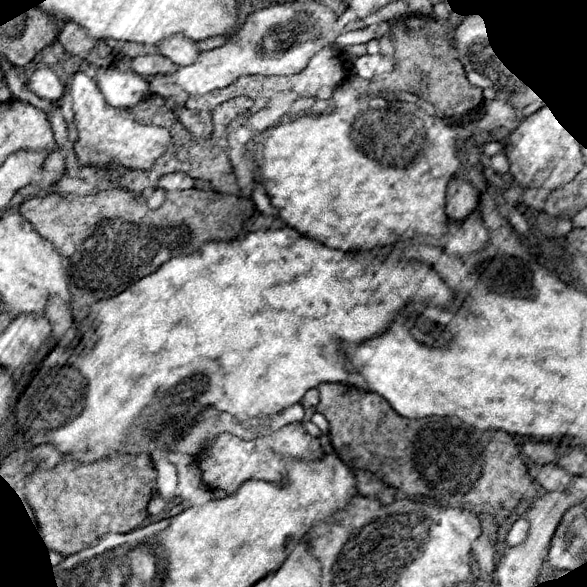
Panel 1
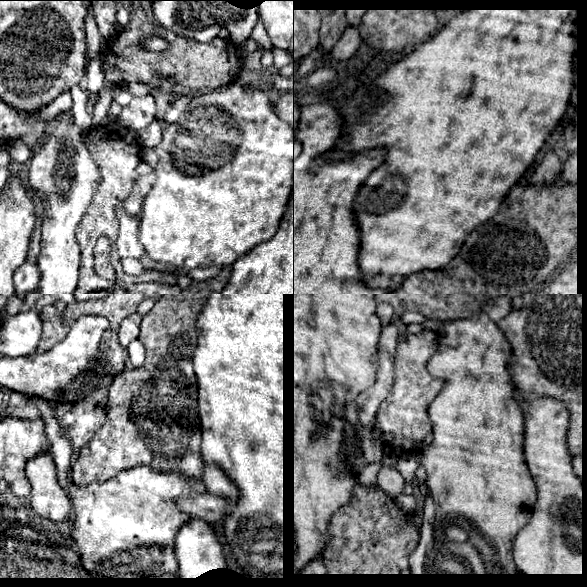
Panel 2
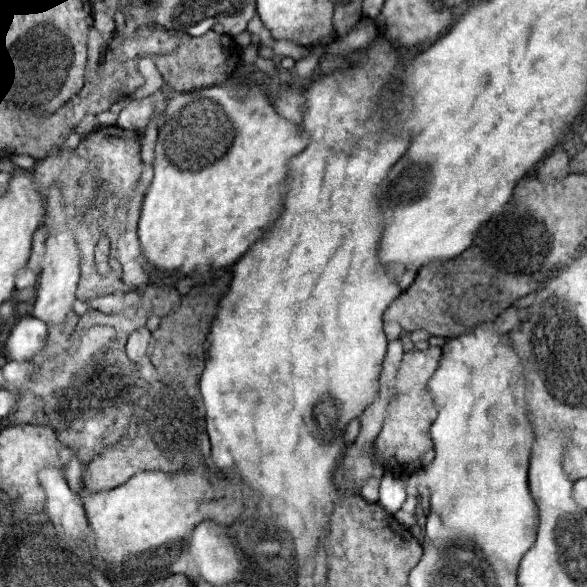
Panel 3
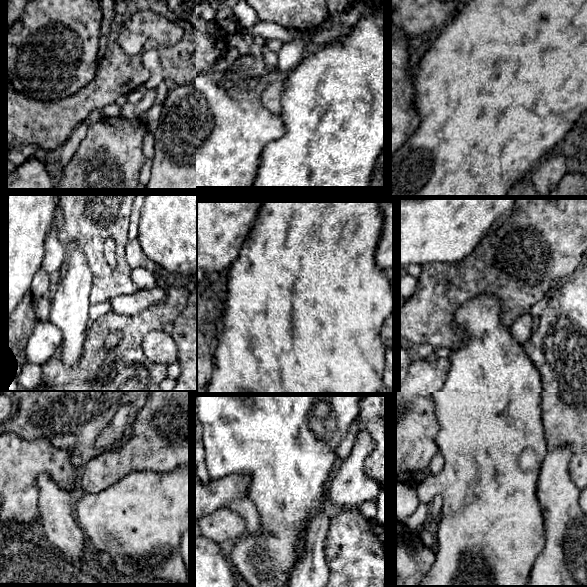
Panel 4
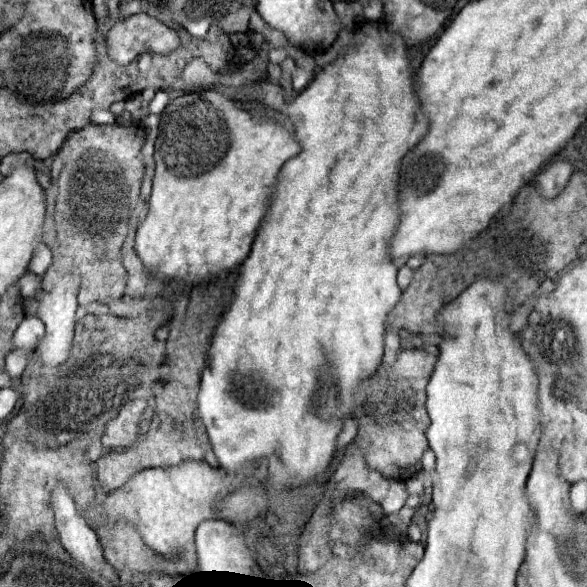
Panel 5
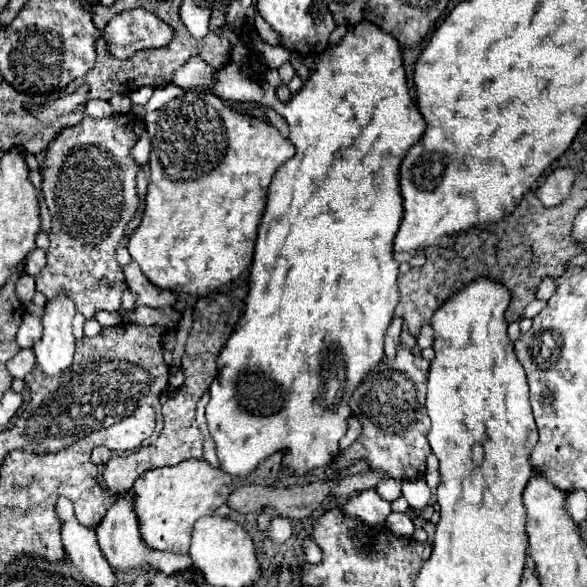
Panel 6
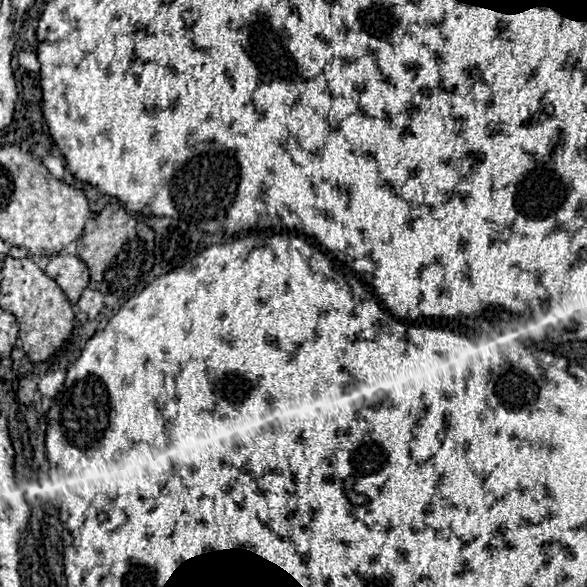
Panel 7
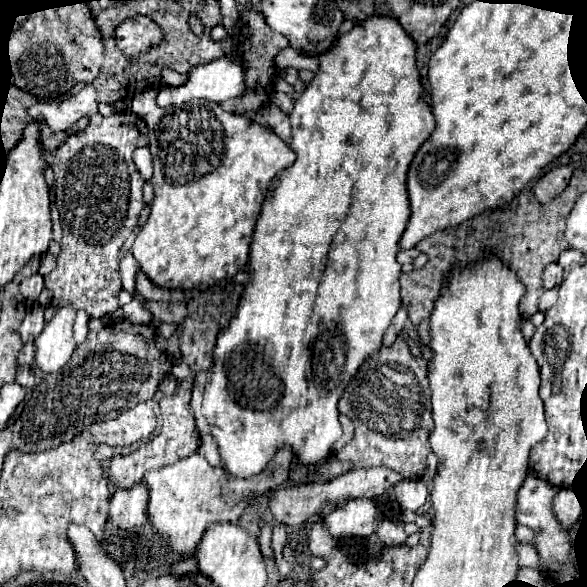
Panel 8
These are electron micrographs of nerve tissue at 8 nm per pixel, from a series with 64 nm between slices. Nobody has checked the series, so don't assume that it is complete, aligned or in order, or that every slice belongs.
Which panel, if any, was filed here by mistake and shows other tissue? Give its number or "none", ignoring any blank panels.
7

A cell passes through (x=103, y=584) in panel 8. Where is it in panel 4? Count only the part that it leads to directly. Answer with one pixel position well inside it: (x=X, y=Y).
(x=55, y=506)

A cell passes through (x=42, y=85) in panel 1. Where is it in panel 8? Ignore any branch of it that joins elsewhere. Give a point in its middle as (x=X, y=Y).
(x=4, y=405)

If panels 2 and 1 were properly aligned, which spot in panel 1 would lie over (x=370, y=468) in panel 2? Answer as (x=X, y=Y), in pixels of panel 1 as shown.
(x=168, y=454)

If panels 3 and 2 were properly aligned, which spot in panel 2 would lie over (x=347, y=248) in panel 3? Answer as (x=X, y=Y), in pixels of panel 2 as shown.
(x=333, y=252)

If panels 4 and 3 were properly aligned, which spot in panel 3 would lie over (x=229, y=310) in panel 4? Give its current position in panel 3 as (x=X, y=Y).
(x=230, y=308)

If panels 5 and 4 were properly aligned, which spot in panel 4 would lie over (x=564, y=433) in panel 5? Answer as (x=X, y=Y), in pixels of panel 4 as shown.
(x=573, y=438)

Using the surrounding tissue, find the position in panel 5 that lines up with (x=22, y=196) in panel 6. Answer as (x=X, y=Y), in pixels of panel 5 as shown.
(x=33, y=199)

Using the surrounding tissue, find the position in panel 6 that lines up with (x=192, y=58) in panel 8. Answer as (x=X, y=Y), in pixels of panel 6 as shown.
(x=191, y=55)

